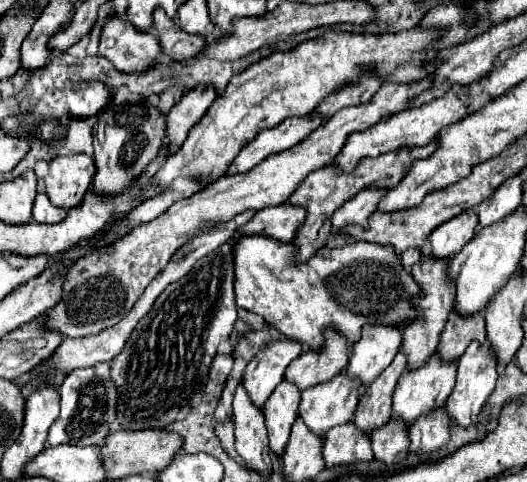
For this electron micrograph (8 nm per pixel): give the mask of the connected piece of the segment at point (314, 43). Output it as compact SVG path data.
M421 28L381 36L327 30L321 38L305 40L287 52L273 52L267 58L261 58L259 62L251 64L247 70L231 78L225 92L215 98L207 114L189 130L189 136L183 142L183 146L175 154L171 154L165 166L151 178L153 186L147 188L143 196L143 200L151 200L131 210L129 216L111 230L107 242L115 240L117 236L125 236L131 228L139 224L155 220L173 202L189 198L201 188L205 188L193 178L223 176L235 154L241 150L243 142L255 138L259 130L277 126L289 116L307 116L329 94L335 94L343 86L359 84L361 66L367 66L375 76L379 76L381 82L417 82L427 78L427 74L431 74L431 68L425 68L423 64L435 58L435 52L427 56L427 50L433 44L433 40L435 32L425 32Z

